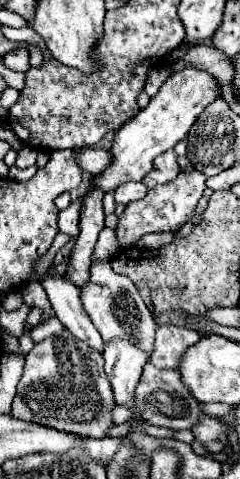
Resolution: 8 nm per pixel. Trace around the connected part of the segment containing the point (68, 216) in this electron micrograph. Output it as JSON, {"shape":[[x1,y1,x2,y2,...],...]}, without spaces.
{"shape":[[81,199,71,203,67,209,59,213,59,231,67,233,69,237,77,237,79,231,79,209,81,209]]}

